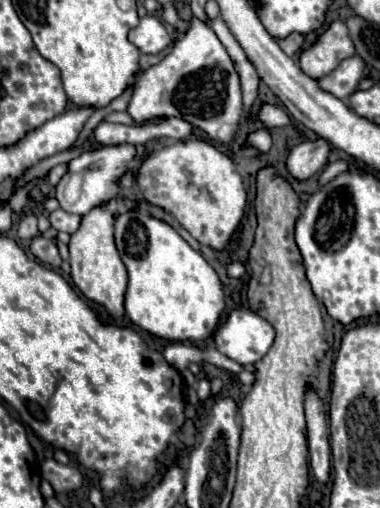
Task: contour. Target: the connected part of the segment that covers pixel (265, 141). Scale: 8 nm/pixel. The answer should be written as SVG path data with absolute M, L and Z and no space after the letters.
M265 128L249 132L247 138L245 138L245 142L243 142L243 148L253 148L257 152L269 152L269 148L271 148L269 132Z

